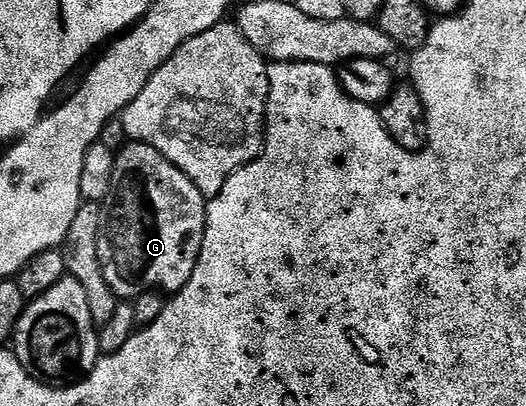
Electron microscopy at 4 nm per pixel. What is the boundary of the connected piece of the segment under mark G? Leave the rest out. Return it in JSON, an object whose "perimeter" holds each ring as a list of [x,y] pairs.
{"perimeter":[[[125,142],[116,152],[114,181],[102,204],[98,233],[98,261],[104,270],[106,285],[110,285],[117,300],[131,301],[147,291],[175,293],[184,288],[202,253],[207,212],[208,199],[178,165],[150,145]]]}

